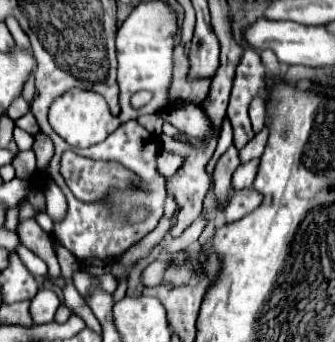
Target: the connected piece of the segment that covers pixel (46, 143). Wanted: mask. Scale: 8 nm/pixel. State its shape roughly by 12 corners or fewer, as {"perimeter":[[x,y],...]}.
{"perimeter":[[36,134],[36,172],[44,170],[54,152],[52,140]]}

